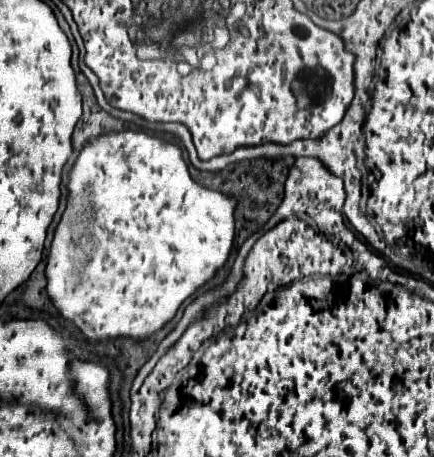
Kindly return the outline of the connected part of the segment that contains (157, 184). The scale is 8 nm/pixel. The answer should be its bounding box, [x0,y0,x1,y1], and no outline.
[47,131,235,341]

